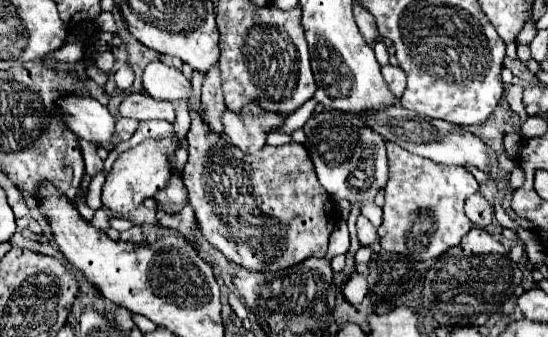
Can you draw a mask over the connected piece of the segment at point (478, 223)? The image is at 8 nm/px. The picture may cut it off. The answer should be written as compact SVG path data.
M475 192L465 202L465 214L473 222L475 228L487 228L493 220L493 206L485 200L483 194Z

